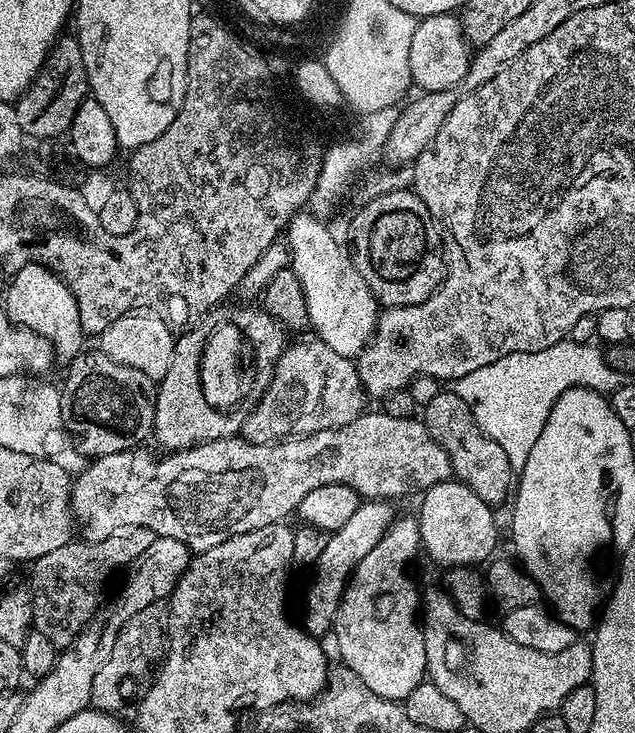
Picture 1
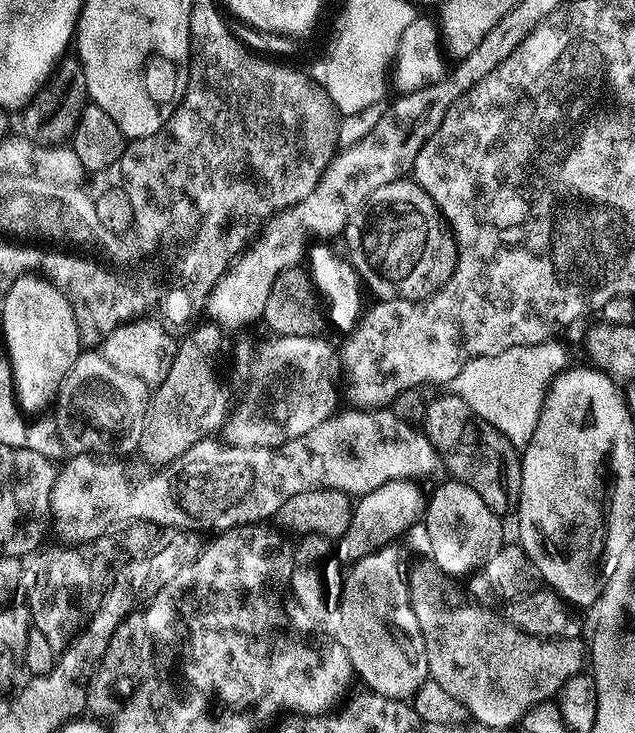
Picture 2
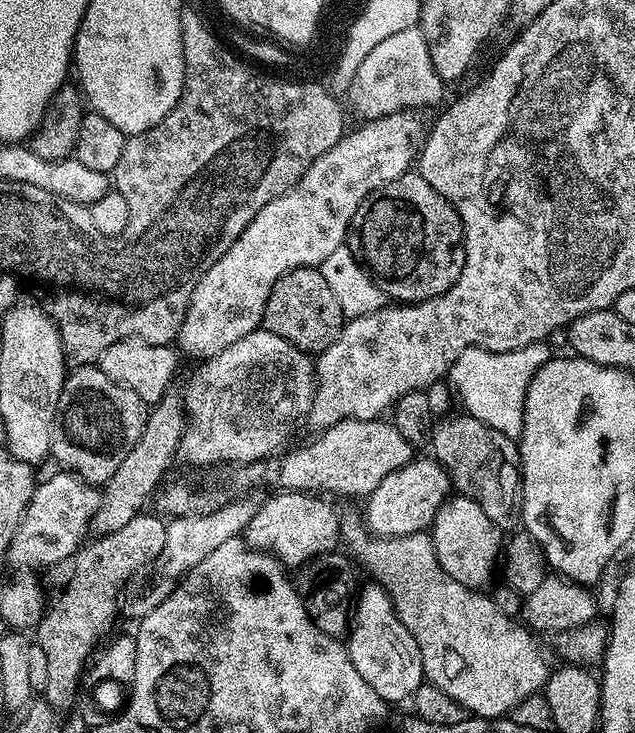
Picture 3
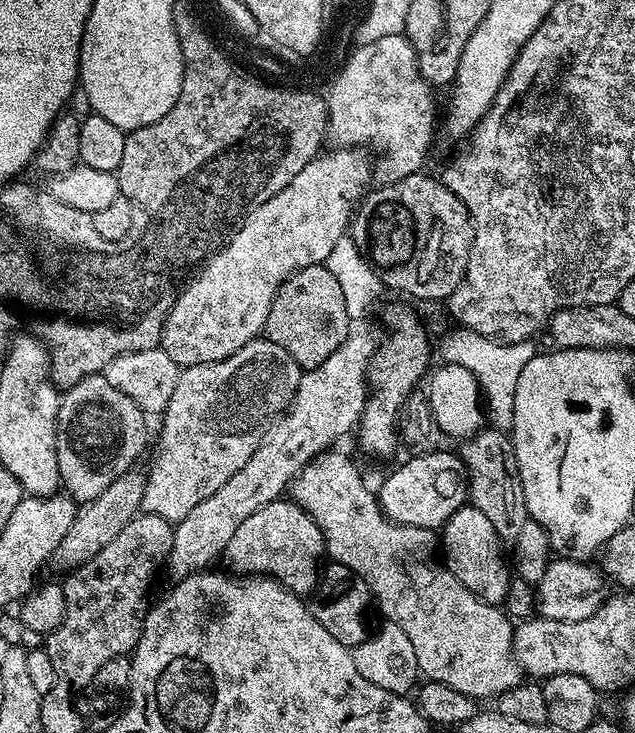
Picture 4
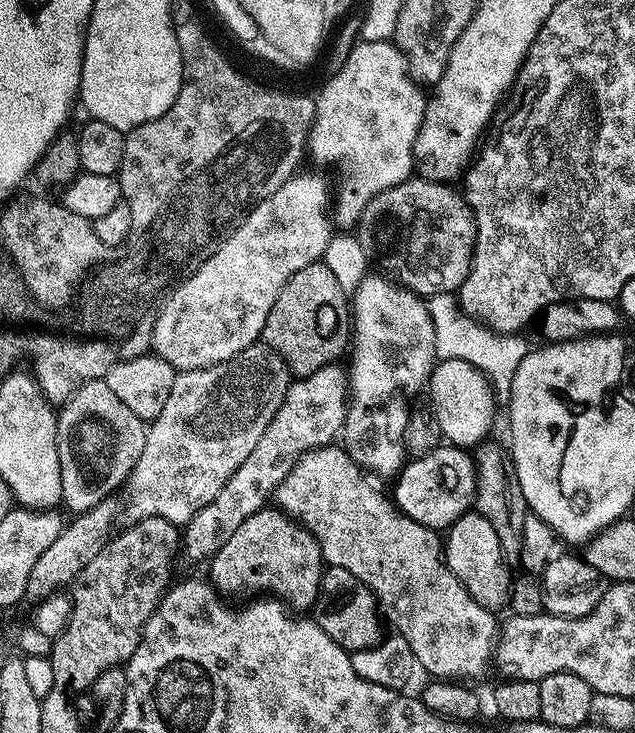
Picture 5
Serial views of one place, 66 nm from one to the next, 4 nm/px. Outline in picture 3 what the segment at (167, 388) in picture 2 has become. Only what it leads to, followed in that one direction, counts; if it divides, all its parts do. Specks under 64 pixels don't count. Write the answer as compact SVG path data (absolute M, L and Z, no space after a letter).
M168 393L149 411L146 426L142 437L135 443L134 449L126 456L125 461L111 475L103 485L100 508L95 512L93 531L97 535L113 533L120 530L130 522L131 518L138 516L146 500L157 491L165 479L165 472L170 462L177 455L178 446L184 433L186 413L183 401L179 395Z

